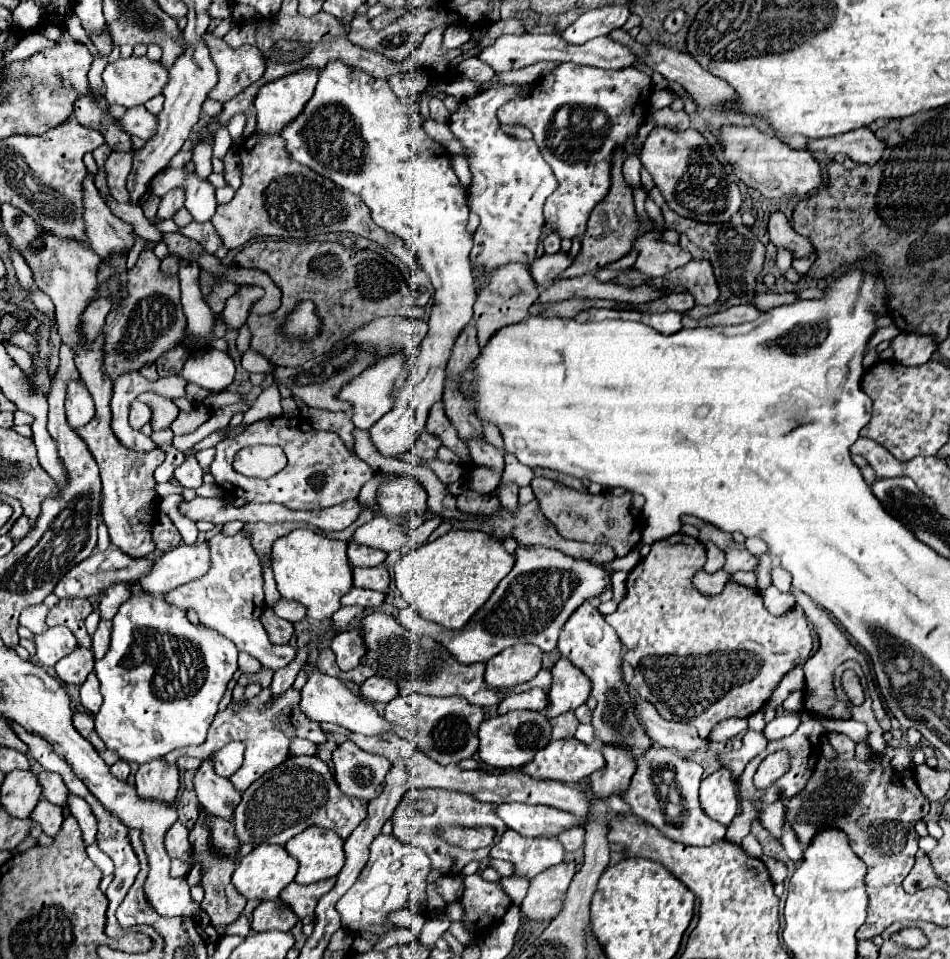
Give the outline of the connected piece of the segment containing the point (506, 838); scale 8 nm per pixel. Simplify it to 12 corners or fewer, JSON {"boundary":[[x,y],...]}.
{"boundary":[[506,830],[490,856],[532,880],[564,860],[556,838]]}

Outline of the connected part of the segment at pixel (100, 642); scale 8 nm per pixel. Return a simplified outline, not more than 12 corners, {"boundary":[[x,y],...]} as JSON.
{"boundary":[[100,620],[92,652],[100,660],[108,650],[112,620]]}

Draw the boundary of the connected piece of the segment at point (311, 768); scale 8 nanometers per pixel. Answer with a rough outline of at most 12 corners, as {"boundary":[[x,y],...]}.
{"boundary":[[314,756],[258,778],[234,810],[240,842],[280,844],[308,826],[348,838],[366,802]]}

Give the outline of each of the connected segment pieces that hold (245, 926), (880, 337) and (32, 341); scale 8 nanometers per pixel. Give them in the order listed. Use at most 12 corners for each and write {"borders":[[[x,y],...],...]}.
{"borders":[[[242,916],[220,934],[250,934],[250,922]],[[895,324],[879,328],[868,342],[867,350],[900,333]],[[18,332],[10,338],[14,346],[34,354],[36,336]]]}

